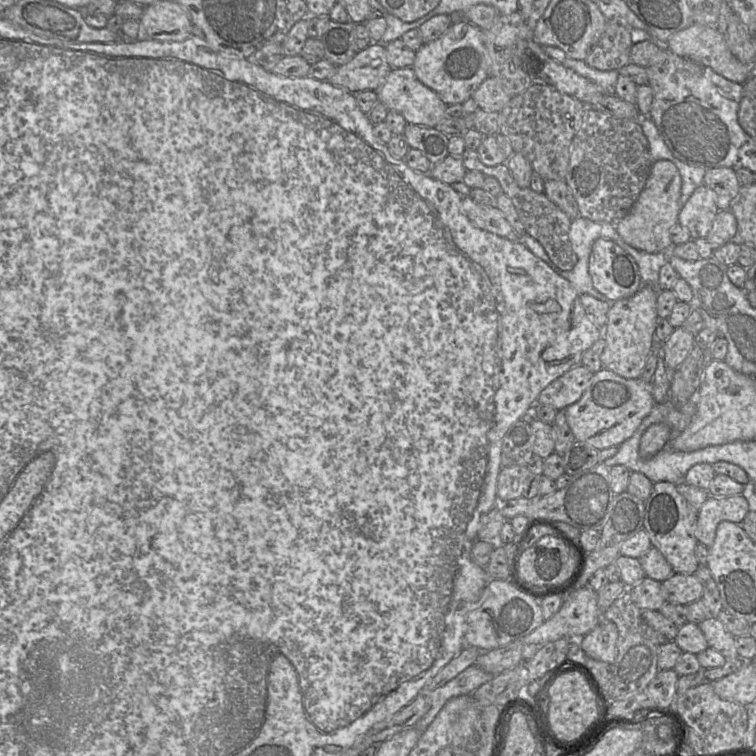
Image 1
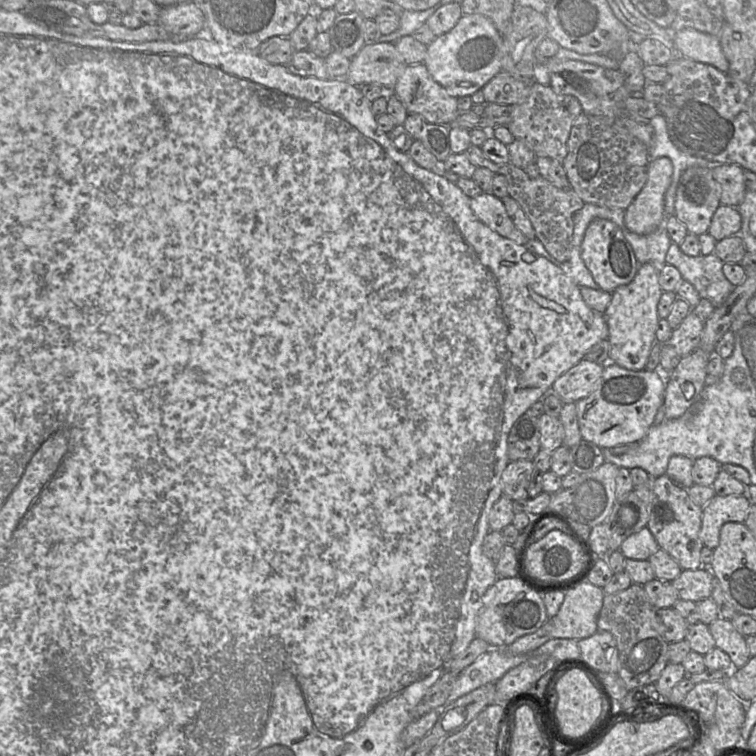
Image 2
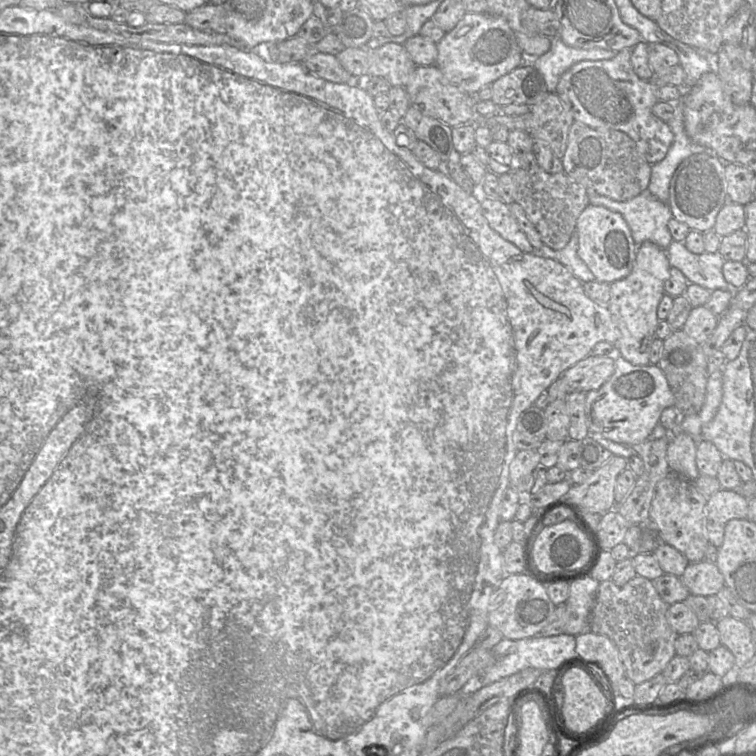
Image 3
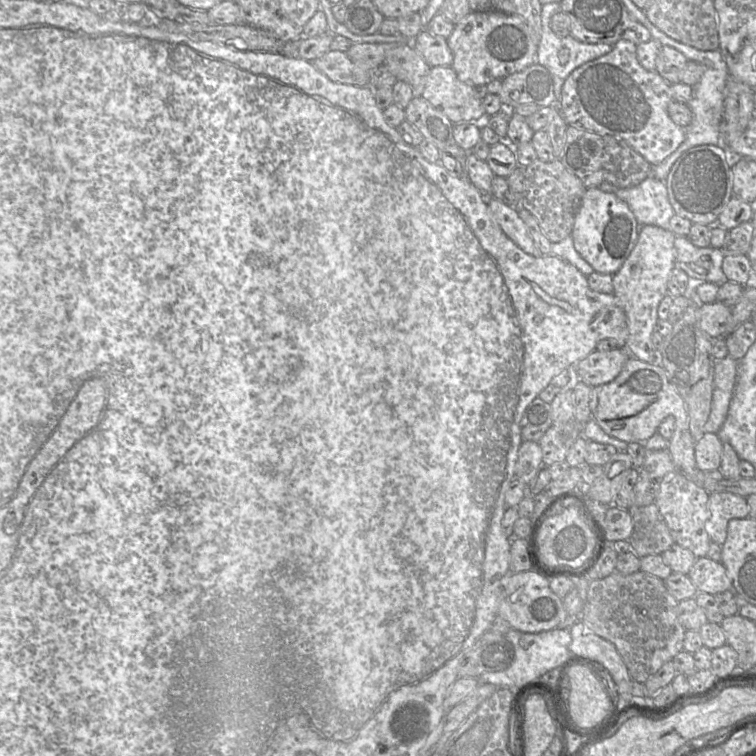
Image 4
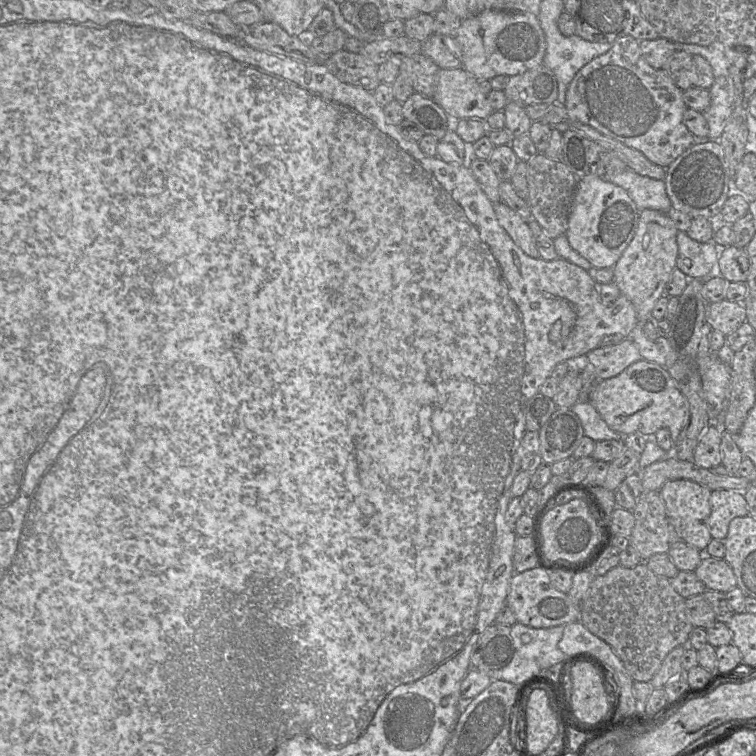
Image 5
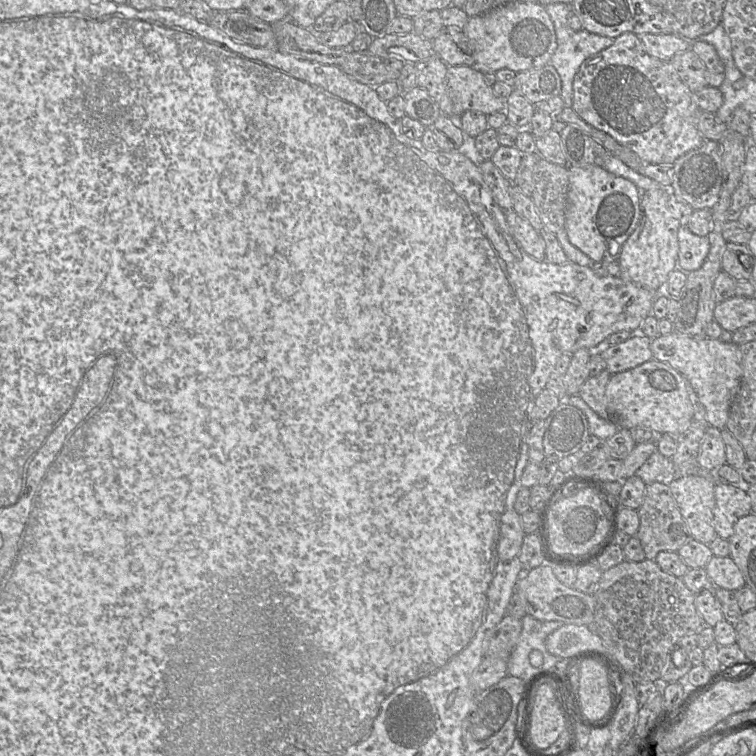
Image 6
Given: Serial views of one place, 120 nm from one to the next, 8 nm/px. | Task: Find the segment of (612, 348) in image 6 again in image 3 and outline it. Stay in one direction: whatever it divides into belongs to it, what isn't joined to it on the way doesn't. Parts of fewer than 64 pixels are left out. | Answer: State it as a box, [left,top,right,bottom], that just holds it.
[562,355,615,392]

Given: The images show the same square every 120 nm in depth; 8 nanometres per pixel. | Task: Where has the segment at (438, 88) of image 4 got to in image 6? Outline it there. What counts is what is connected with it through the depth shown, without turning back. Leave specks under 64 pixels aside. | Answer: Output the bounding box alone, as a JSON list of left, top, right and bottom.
[447,66,506,116]

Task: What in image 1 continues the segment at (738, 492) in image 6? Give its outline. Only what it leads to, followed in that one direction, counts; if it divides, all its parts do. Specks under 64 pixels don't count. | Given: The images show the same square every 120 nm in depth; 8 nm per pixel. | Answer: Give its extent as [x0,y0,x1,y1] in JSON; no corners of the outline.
[696,495,749,548]

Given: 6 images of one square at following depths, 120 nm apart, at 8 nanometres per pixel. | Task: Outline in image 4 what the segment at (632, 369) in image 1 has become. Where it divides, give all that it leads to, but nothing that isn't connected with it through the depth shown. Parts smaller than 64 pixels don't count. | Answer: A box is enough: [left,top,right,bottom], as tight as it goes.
[613,225,676,366]

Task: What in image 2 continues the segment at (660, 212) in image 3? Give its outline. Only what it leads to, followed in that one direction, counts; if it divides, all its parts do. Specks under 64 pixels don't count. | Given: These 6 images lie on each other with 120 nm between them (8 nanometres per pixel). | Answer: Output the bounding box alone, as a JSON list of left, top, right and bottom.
[621,223,672,268]

